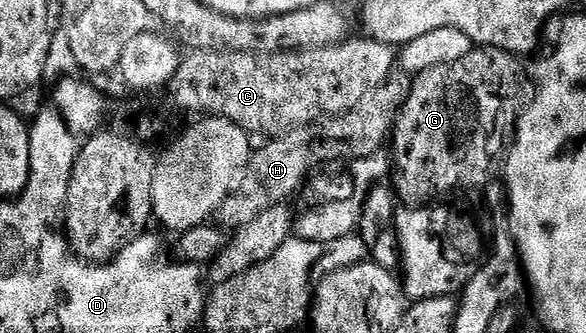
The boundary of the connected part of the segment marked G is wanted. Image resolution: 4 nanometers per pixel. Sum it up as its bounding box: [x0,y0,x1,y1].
[392,46,524,206]

